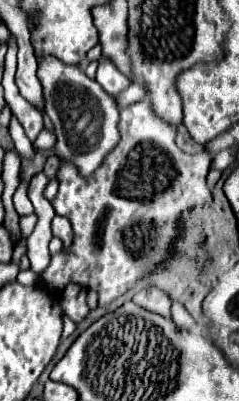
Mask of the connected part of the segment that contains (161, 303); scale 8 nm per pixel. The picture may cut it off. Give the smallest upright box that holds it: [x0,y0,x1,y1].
[132,287,172,319]

